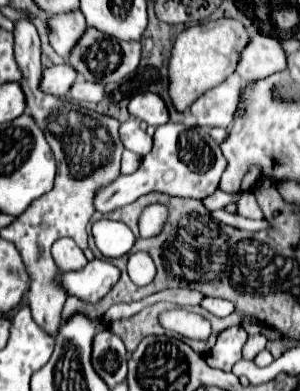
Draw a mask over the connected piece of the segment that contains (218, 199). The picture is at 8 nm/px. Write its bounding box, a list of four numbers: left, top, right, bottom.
[204,191,242,211]

